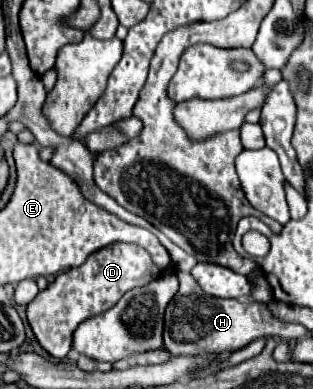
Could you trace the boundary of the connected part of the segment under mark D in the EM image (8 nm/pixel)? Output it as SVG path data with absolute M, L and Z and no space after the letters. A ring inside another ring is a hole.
M113 243L89 255L81 267L59 273L45 291L39 291L39 295L27 305L27 321L41 347L55 359L65 359L71 349L73 331L81 321L111 309L127 291L151 283L153 277L159 277L159 269L143 247Z

